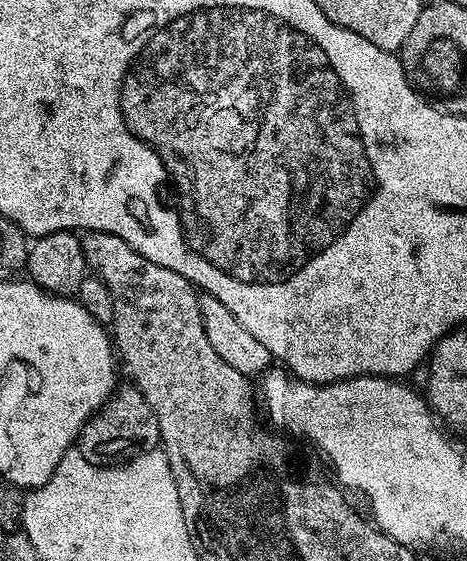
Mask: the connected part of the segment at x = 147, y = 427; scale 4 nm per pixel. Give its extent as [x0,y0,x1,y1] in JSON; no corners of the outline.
[77,386,160,465]

